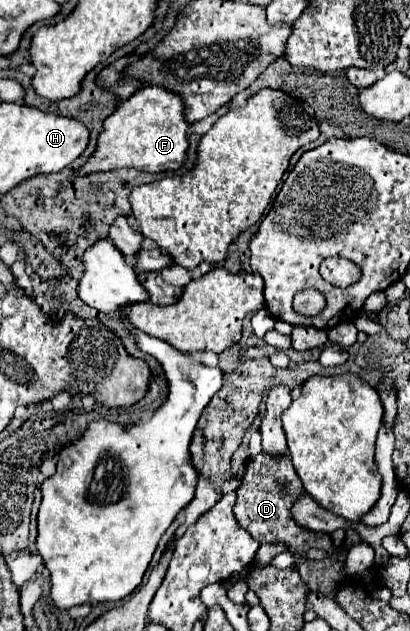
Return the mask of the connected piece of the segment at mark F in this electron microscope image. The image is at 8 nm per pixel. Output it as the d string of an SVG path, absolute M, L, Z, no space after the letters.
M147 84L137 90L129 100L121 102L117 110L105 120L103 132L97 140L95 154L83 166L83 174L105 172L113 168L135 168L143 172L179 170L185 164L189 140L189 122L183 114L183 100L163 86Z

